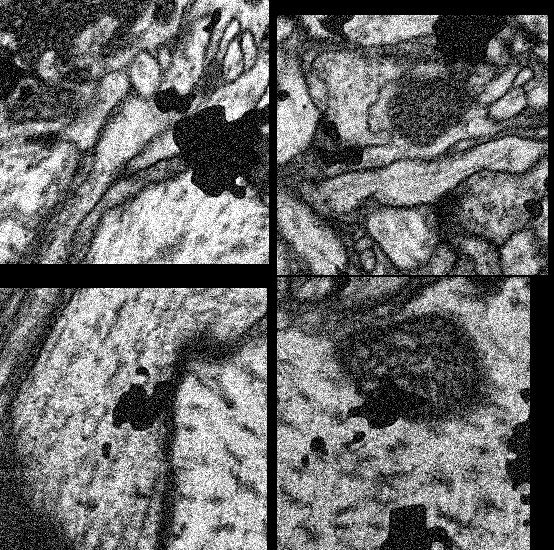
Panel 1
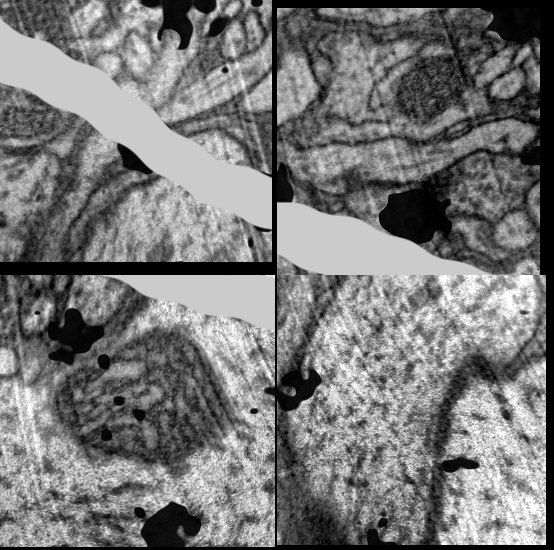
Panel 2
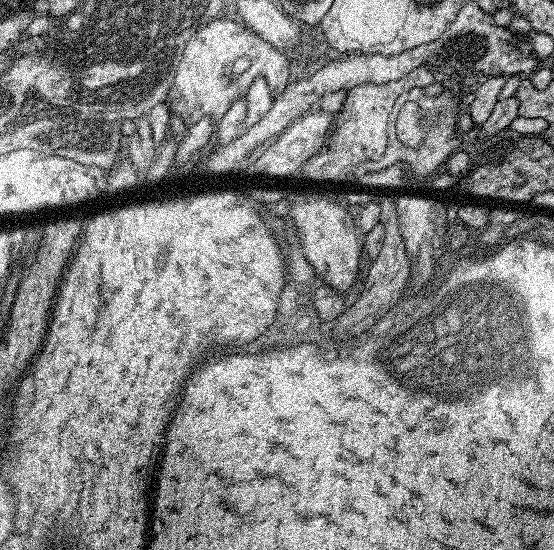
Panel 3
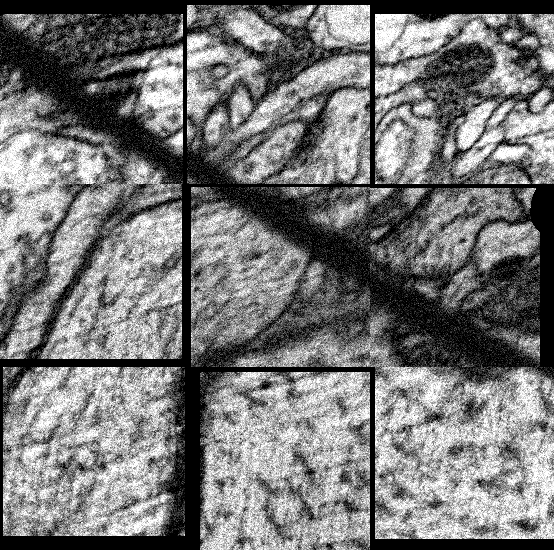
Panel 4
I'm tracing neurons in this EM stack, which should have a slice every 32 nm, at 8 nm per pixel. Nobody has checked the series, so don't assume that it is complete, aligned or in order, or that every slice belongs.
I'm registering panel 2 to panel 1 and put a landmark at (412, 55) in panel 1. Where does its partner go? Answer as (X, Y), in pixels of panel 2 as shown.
(424, 32)

